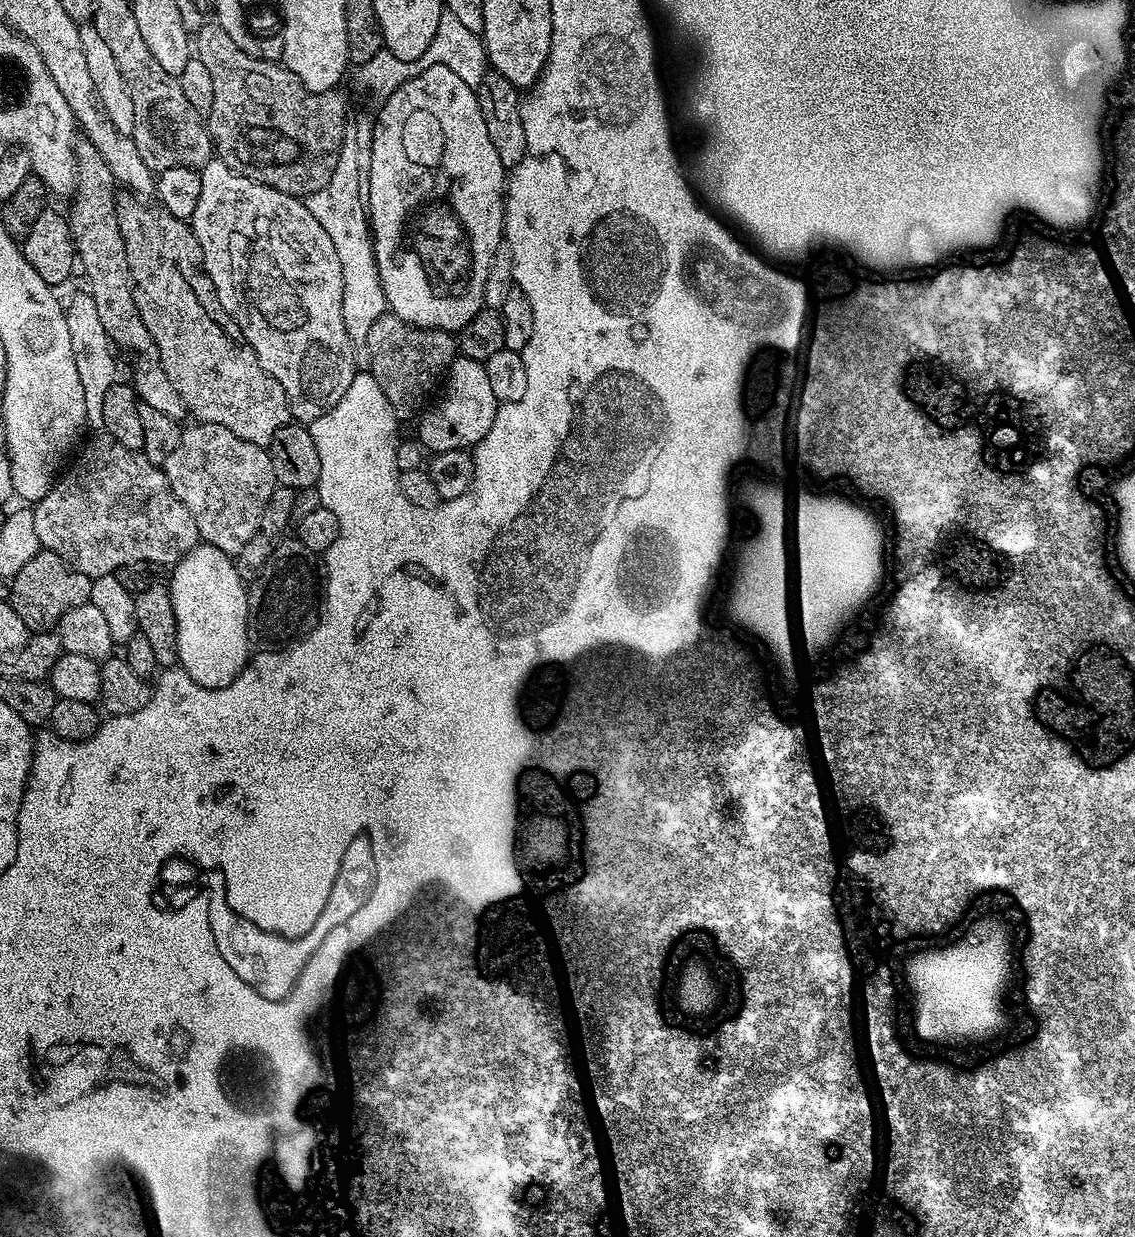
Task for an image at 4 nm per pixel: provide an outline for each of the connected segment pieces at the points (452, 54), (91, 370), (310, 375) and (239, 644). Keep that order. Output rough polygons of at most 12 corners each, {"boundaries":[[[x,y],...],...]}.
{"boundaries":[[[445,10],[418,59],[380,49],[360,80],[383,100],[430,66],[479,89],[488,53],[477,33]],[[91,292],[64,304],[86,424],[103,429],[102,401],[117,383],[112,340]],[[199,169],[204,272],[311,422],[350,390],[342,266],[298,196]],[[203,542],[170,591],[178,664],[197,688],[248,665],[248,609],[226,554]]]}

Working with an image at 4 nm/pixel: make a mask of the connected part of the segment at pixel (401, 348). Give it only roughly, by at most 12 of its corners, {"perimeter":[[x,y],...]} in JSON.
{"perimeter":[[389,311],[367,371],[397,414],[419,413],[458,355],[453,333]]}

